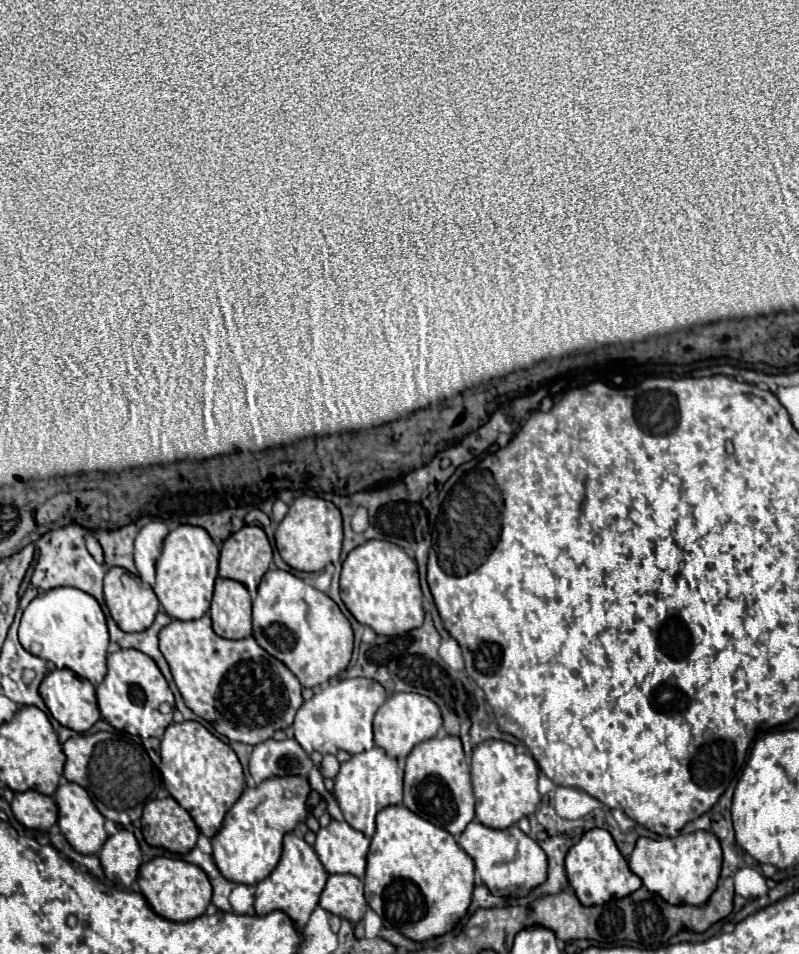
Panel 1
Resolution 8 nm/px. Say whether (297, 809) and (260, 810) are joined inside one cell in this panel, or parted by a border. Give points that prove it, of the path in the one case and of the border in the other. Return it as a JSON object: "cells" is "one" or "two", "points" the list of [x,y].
{"cells":"one","points":[[297,808],[291,804]]}

